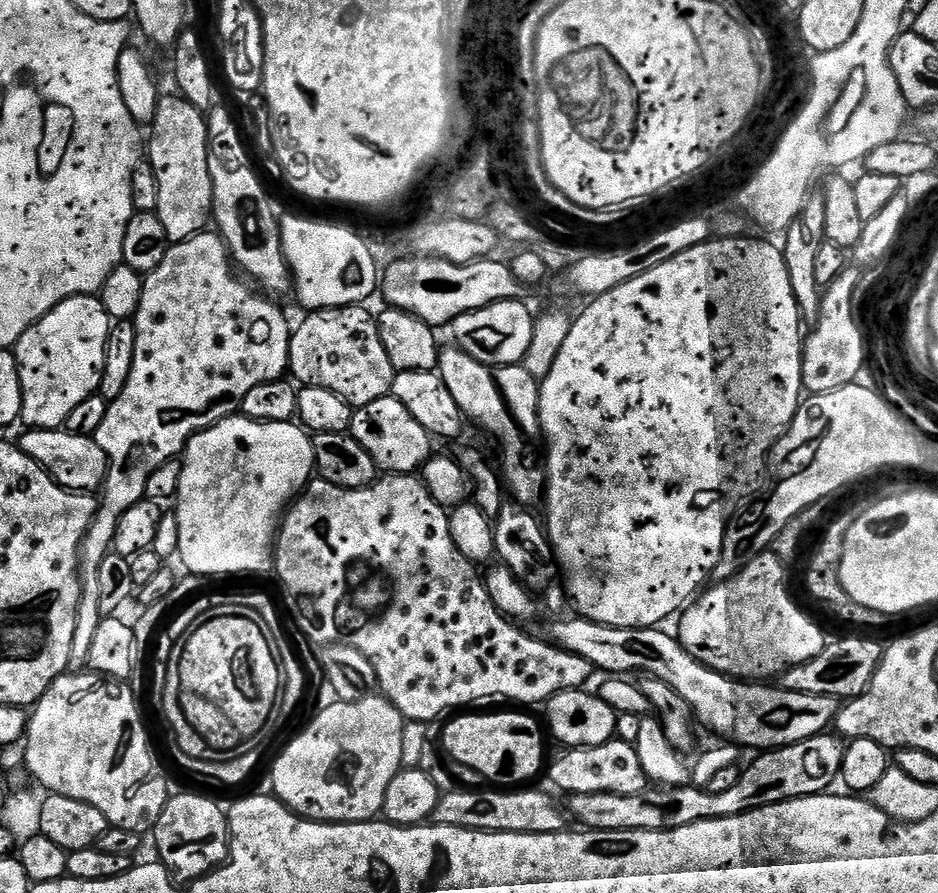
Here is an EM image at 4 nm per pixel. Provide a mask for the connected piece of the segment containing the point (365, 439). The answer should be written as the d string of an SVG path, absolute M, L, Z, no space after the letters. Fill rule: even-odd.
M390 394L378 398L369 404L359 405L352 414L350 434L374 458L377 469L384 474L416 474L423 469L424 464L433 455L433 437L429 436L414 418Z

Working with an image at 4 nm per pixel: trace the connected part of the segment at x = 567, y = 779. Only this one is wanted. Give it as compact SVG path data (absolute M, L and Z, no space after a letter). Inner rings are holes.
M615 738L607 740L602 746L589 748L569 748L547 769L552 784L572 796L578 794L624 794L626 796L640 796L649 787L650 781L643 772L642 762L635 747Z

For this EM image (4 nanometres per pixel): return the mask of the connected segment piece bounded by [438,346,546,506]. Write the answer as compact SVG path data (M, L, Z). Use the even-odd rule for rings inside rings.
M455 346L441 347L438 371L442 382L450 389L454 402L484 432L500 440L504 453L500 456L499 471L507 495L520 506L530 506L541 499L546 487L545 457L542 455L540 431L540 386L537 377L524 368L523 363L505 368L489 368L479 364L470 354Z

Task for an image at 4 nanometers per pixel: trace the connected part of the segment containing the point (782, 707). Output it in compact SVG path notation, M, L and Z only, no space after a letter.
M573 615L573 620L556 618L549 626L547 639L560 648L563 652L574 654L578 658L586 658L586 662L592 664L593 669L600 668L612 678L628 678L631 672L640 672L641 677L653 676L658 682L666 682L677 692L682 702L692 707L692 715L697 721L700 720L712 732L724 736L725 741L731 742L741 749L756 748L755 750L771 750L774 748L785 748L791 744L802 742L811 736L819 736L829 731L830 725L835 721L838 711L838 702L832 696L810 696L801 692L789 692L783 686L767 688L769 685L764 682L745 682L739 678L724 676L721 672L715 672L700 664L684 649L679 639L668 632L663 632L663 627L654 628L615 628L598 624L593 620L585 620L583 616Z

